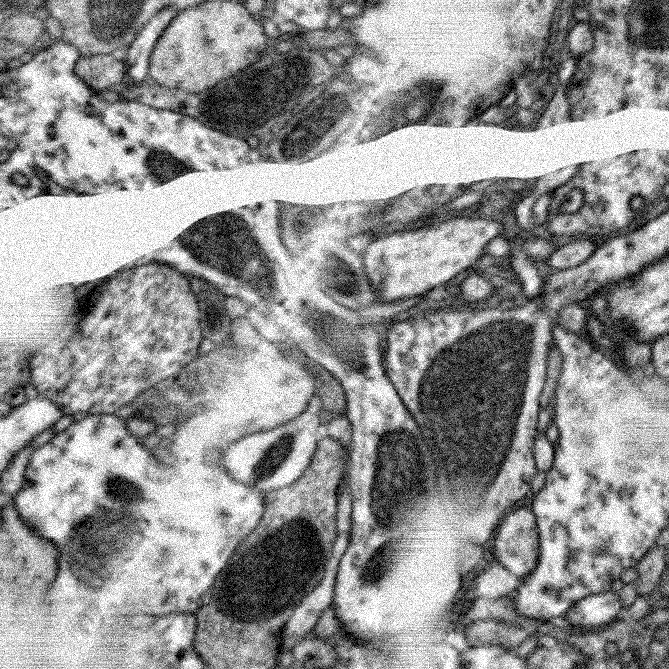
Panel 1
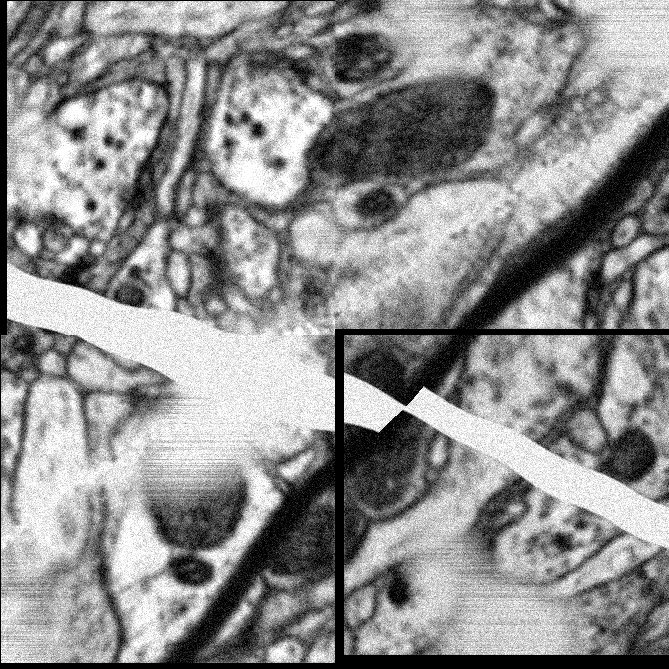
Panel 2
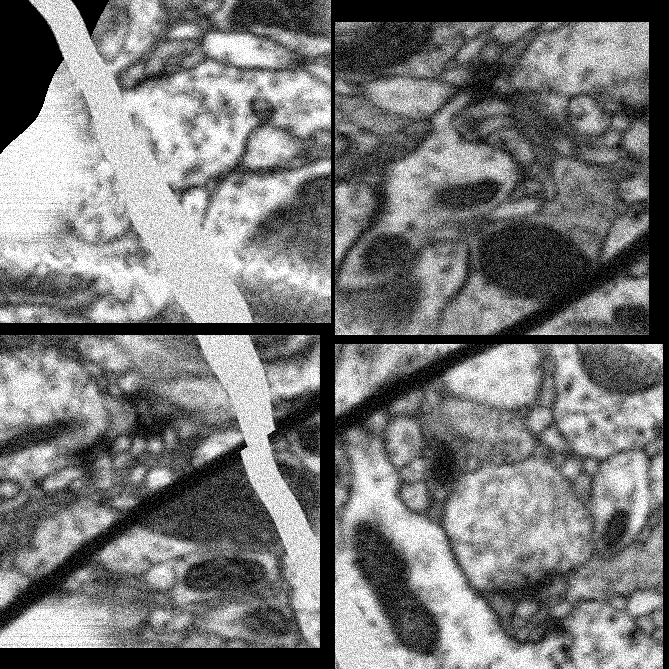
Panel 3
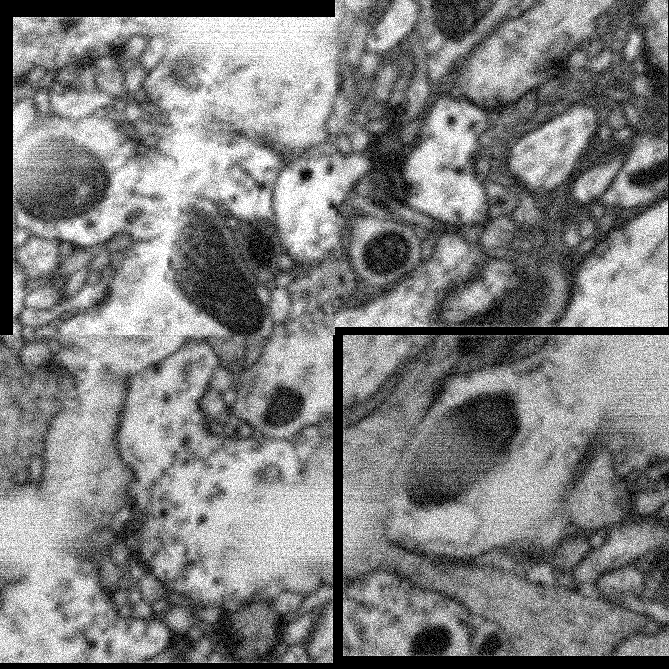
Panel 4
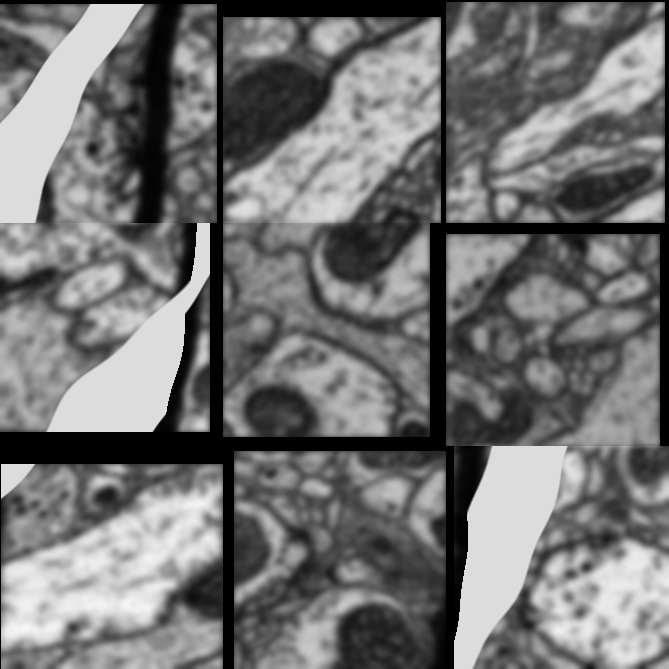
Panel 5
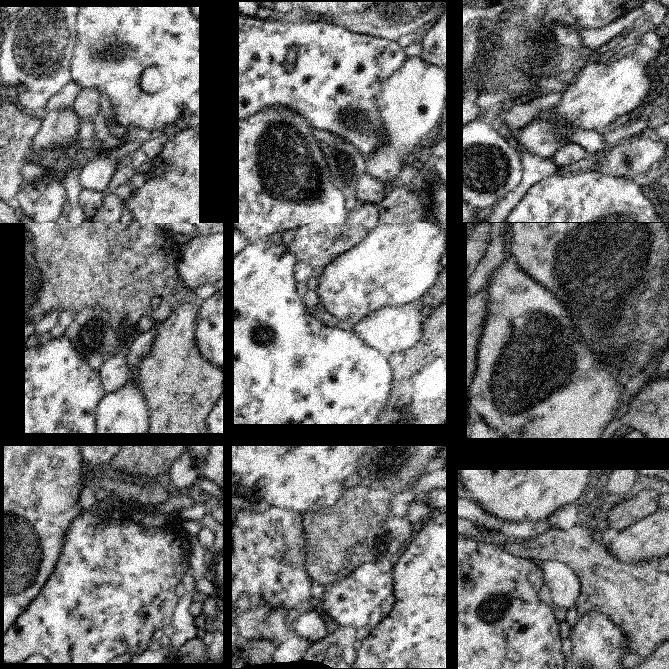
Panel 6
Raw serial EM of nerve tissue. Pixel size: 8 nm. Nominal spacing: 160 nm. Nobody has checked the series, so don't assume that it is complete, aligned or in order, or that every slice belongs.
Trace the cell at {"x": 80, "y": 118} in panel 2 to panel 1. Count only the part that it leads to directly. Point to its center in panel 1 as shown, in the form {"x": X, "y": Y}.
{"x": 219, "y": 226}

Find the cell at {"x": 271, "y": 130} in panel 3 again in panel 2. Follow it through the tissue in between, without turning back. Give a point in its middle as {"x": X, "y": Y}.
{"x": 586, "y": 431}

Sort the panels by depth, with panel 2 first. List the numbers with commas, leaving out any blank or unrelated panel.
2, 3, 1, 6, 4, 5

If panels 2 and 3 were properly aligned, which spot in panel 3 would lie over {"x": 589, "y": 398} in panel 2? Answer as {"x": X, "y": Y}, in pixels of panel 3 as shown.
{"x": 245, "y": 177}

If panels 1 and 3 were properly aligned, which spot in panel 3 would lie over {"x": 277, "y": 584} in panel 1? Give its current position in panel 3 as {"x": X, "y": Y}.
{"x": 523, "y": 251}

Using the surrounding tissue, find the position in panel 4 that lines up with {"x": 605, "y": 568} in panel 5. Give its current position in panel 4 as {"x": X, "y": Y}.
{"x": 416, "y": 113}

